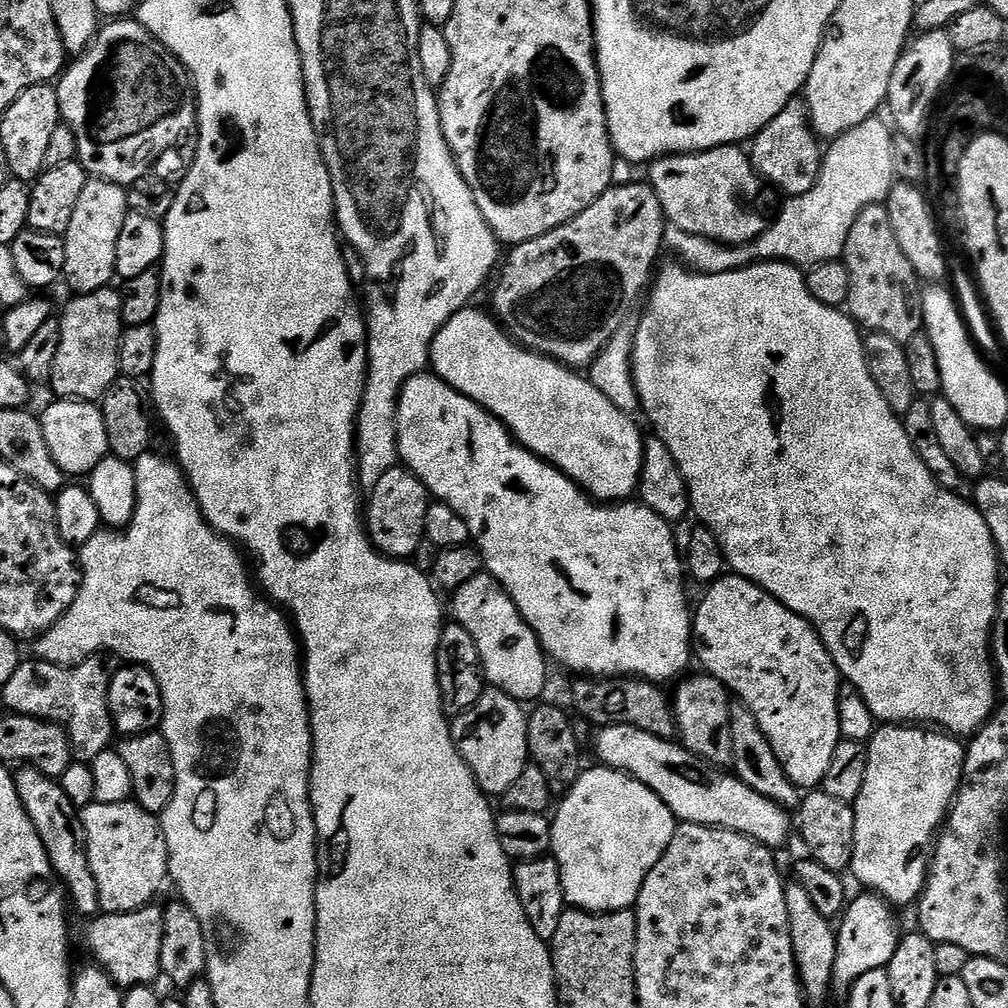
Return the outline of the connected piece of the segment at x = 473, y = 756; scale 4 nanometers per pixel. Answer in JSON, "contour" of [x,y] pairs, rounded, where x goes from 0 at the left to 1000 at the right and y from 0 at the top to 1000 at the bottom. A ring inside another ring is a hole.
{"contour":[[[485,682],[474,692],[474,696],[464,706],[458,706],[447,715],[448,734],[452,737],[454,748],[462,756],[462,760],[470,768],[474,780],[485,791],[499,791],[510,775],[516,771],[518,764],[525,761],[526,751],[524,748],[524,711],[517,695],[506,692],[502,688],[493,683]]]}

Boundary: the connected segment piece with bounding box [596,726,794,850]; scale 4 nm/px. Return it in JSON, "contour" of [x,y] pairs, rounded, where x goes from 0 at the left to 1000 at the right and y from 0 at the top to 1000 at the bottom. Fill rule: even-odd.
{"contour":[[[605,720],[595,722],[591,730],[591,750],[596,759],[601,762],[609,762],[612,766],[622,766],[633,776],[640,778],[645,785],[653,788],[672,814],[681,817],[702,817],[706,821],[719,821],[728,823],[732,827],[740,827],[748,831],[753,837],[759,837],[762,841],[773,843],[782,833],[782,828],[787,828],[788,813],[774,798],[770,798],[764,792],[752,788],[752,784],[744,784],[740,776],[736,776],[725,765],[707,762],[696,752],[692,752],[671,734],[658,734],[649,728],[641,728],[641,724],[633,724],[629,720]]]}

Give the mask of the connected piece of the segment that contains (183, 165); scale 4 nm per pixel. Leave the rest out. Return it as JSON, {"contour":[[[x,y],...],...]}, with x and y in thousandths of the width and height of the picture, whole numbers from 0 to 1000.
{"contour":[[[115,18],[104,23],[98,29],[92,42],[82,53],[76,55],[64,66],[58,82],[55,84],[58,93],[58,105],[60,106],[60,118],[64,124],[71,127],[76,141],[74,158],[86,169],[88,176],[97,179],[108,179],[114,183],[130,185],[137,181],[137,177],[150,175],[152,172],[159,175],[168,183],[175,185],[183,178],[183,174],[188,169],[188,165],[194,156],[194,140],[196,138],[196,126],[194,123],[194,88],[190,85],[190,76],[187,74],[187,68],[167,47],[157,42],[145,31],[135,18]]]}

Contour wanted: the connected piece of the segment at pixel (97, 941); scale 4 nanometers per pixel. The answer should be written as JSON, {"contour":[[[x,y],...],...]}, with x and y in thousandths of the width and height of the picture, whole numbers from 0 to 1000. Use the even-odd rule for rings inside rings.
{"contour":[[[155,899],[138,901],[136,905],[100,907],[87,921],[87,940],[95,947],[94,955],[106,964],[120,981],[135,980],[138,976],[154,977],[160,967],[159,947],[163,930],[163,906]]]}

